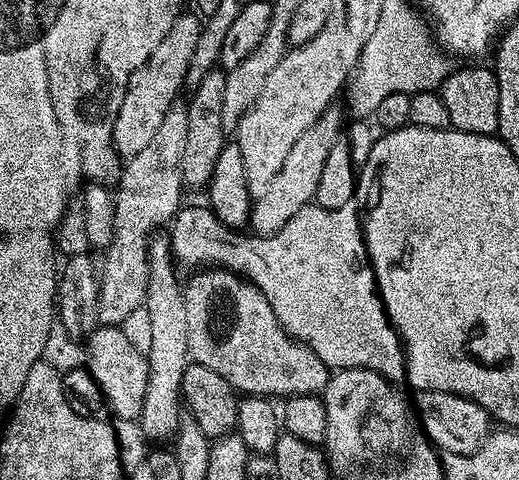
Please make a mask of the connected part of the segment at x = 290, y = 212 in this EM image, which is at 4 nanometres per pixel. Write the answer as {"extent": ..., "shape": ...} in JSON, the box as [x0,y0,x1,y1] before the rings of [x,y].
{"extent":[248,106,342,236],"shape":[[[331,106],[300,136],[299,142],[291,146],[291,154],[287,154],[279,174],[275,174],[274,180],[267,185],[264,194],[256,196],[253,209],[249,211],[248,227],[256,235],[270,236],[283,230],[283,226],[287,226],[287,222],[291,222],[291,218],[295,218],[299,210],[310,207],[316,201],[319,177],[323,174],[323,162],[327,162],[331,146],[335,146],[335,142],[342,134],[341,116],[336,112],[336,107]]]}

